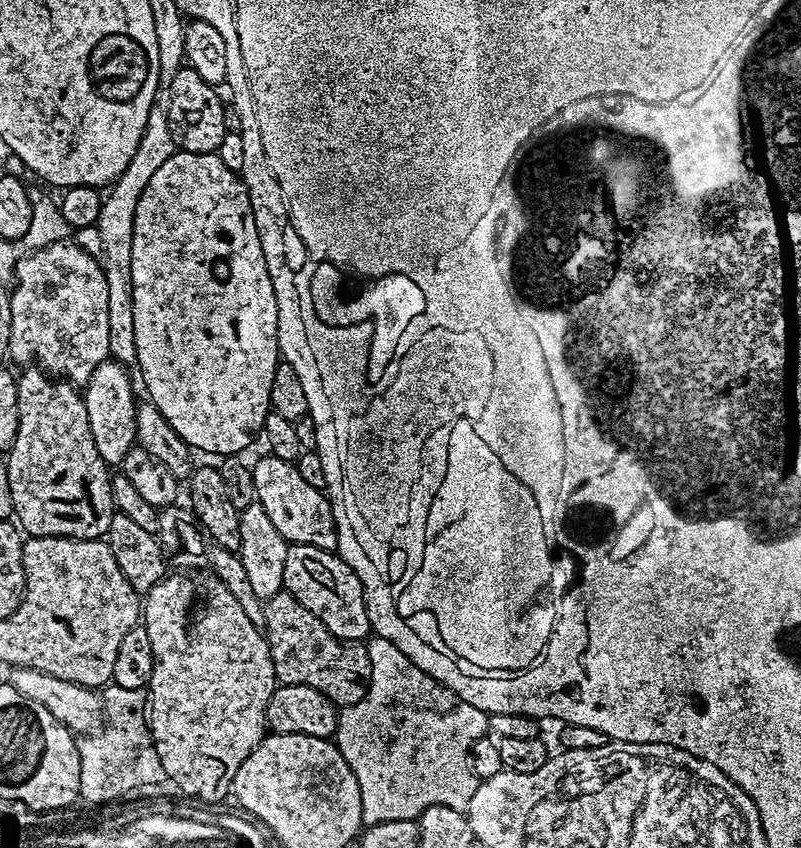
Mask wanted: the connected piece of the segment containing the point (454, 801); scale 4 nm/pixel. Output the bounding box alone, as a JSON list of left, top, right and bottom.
[334,634,489,826]

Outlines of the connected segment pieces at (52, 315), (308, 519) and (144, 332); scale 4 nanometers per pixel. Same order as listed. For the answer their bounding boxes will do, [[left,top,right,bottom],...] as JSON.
[[8,239,110,386],[251,454,336,552],[132,150,282,458]]

